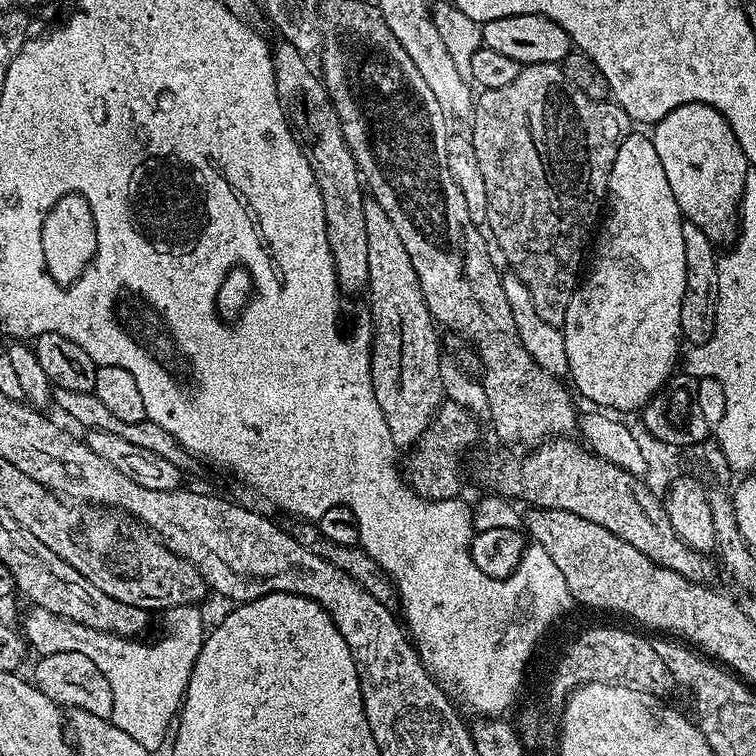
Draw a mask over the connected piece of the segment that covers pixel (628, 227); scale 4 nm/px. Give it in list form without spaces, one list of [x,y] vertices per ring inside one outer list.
[[[639,131],[628,133],[622,146],[618,146],[618,158],[614,158],[614,166],[610,166],[606,215],[599,225],[586,275],[570,298],[562,325],[571,387],[592,403],[589,405],[616,414],[642,409],[668,384],[668,375],[676,364],[676,355],[682,345],[680,319],[682,294],[686,294],[686,253],[682,246],[682,226],[686,221],[680,215],[678,202],[674,202],[674,192],[666,182],[666,172],[662,170],[651,135],[644,133],[643,136]]]

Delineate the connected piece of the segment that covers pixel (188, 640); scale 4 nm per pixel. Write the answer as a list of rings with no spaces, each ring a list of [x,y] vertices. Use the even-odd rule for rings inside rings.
[[[194,604],[167,609],[162,616],[164,636],[158,637],[153,644],[143,644],[145,641],[140,638],[94,630],[90,626],[82,626],[82,622],[50,614],[50,610],[35,606],[27,610],[22,635],[29,649],[40,656],[67,652],[86,654],[86,658],[90,658],[90,662],[106,674],[106,682],[110,682],[110,692],[114,694],[112,724],[118,726],[118,730],[126,730],[134,742],[142,742],[142,746],[153,750],[159,749],[184,703],[188,679],[204,644],[206,627],[204,616],[199,612],[201,609]]]

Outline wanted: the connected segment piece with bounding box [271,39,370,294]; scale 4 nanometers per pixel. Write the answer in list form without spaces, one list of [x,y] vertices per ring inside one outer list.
[[[283,39],[277,44],[277,48],[275,45],[271,49],[274,82],[278,98],[284,105],[288,125],[292,127],[294,138],[310,170],[314,170],[318,194],[322,194],[322,214],[326,214],[326,242],[330,242],[330,254],[334,258],[336,287],[344,294],[363,293],[368,287],[370,261],[366,255],[366,192],[362,187],[360,168],[354,162],[354,154],[342,134],[340,119],[336,107],[332,105],[328,88],[317,69],[308,65],[309,57]]]

